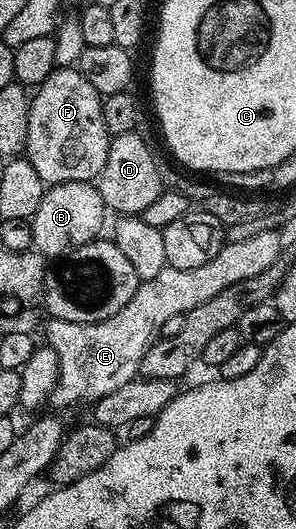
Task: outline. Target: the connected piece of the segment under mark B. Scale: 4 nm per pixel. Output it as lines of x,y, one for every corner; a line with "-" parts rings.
83,180
51,185
30,221
32,247
46,258
63,258
78,246
86,246
103,233
100,231
104,228
104,215
106,209
102,194
95,183

